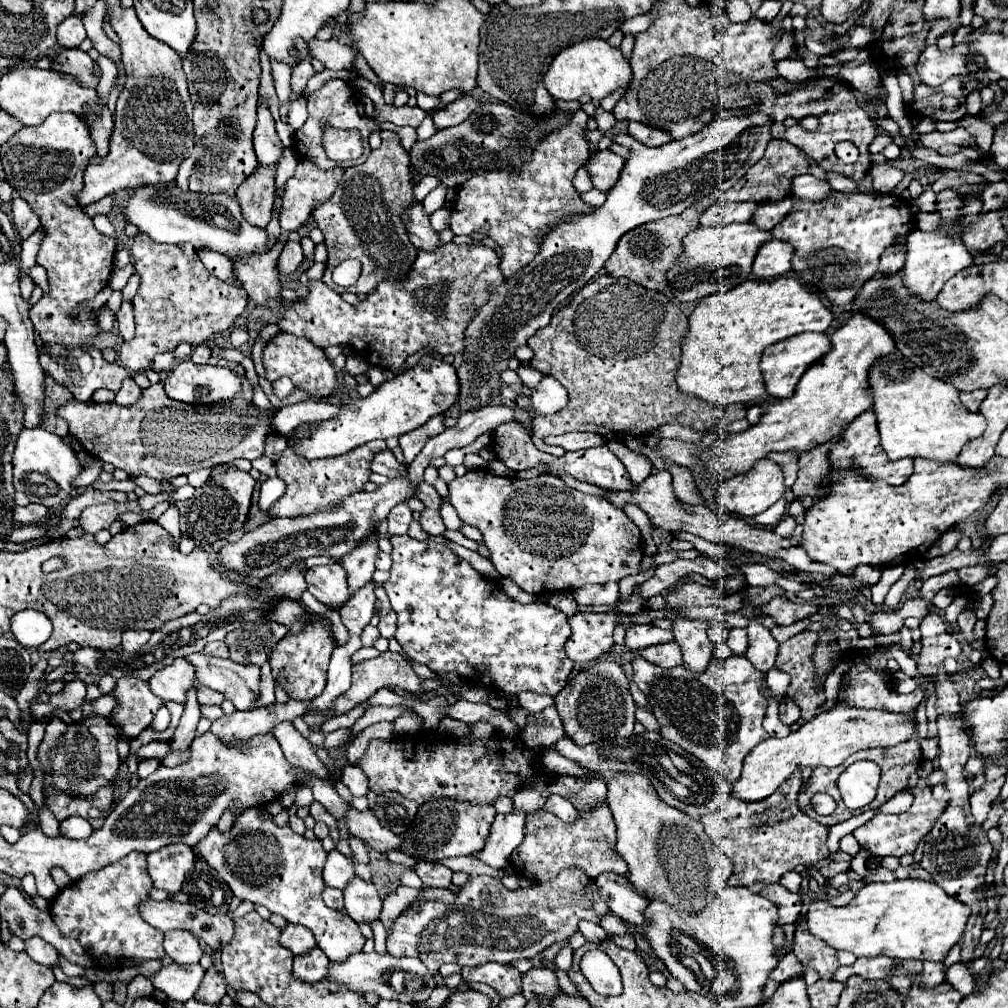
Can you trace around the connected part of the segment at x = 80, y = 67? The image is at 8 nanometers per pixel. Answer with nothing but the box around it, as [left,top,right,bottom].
[54,49,100,89]

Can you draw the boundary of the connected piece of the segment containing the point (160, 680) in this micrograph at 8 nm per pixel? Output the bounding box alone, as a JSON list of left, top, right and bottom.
[148,657,196,703]

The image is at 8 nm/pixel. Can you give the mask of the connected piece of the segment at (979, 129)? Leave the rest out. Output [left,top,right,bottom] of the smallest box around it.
[958,115,994,151]

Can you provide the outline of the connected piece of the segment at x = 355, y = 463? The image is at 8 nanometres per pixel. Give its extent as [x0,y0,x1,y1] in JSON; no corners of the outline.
[270,441,386,517]

